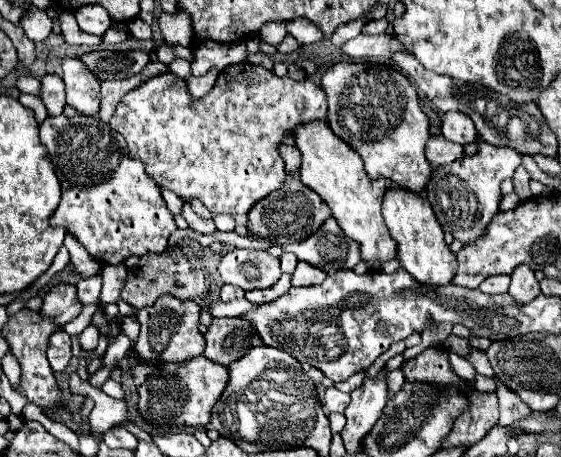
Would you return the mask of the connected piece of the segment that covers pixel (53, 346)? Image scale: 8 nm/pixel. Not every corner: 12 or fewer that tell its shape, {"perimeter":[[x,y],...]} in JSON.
{"perimeter":[[53,332],[47,358],[53,371],[62,372],[71,360],[71,336]]}

